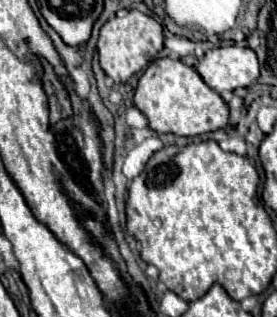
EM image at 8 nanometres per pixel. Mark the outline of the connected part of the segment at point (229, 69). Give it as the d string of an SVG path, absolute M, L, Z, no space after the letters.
M230 45L206 51L196 71L208 87L222 93L252 85L260 75L260 65L250 47Z

